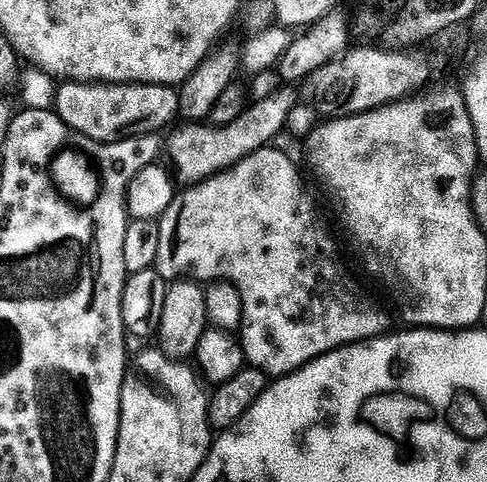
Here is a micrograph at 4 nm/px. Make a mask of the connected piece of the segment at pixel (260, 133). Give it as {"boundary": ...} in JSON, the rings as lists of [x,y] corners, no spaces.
{"boundary":[[[313,27],[306,36],[293,41],[292,46],[280,59],[278,71],[281,81],[286,85],[273,89],[270,93],[263,95],[247,110],[243,116],[235,118],[231,124],[223,128],[205,128],[202,122],[187,123],[187,128],[174,132],[170,136],[170,160],[169,163],[176,169],[176,176],[183,185],[193,186],[201,184],[202,181],[214,176],[217,172],[224,172],[239,164],[244,157],[258,152],[259,149],[271,145],[274,138],[283,130],[290,114],[293,112],[297,102],[300,102],[300,92],[297,87],[287,86],[287,82],[301,83],[309,77],[316,69],[325,65],[339,55],[338,48],[344,42],[336,34],[323,38],[323,27]]]}

